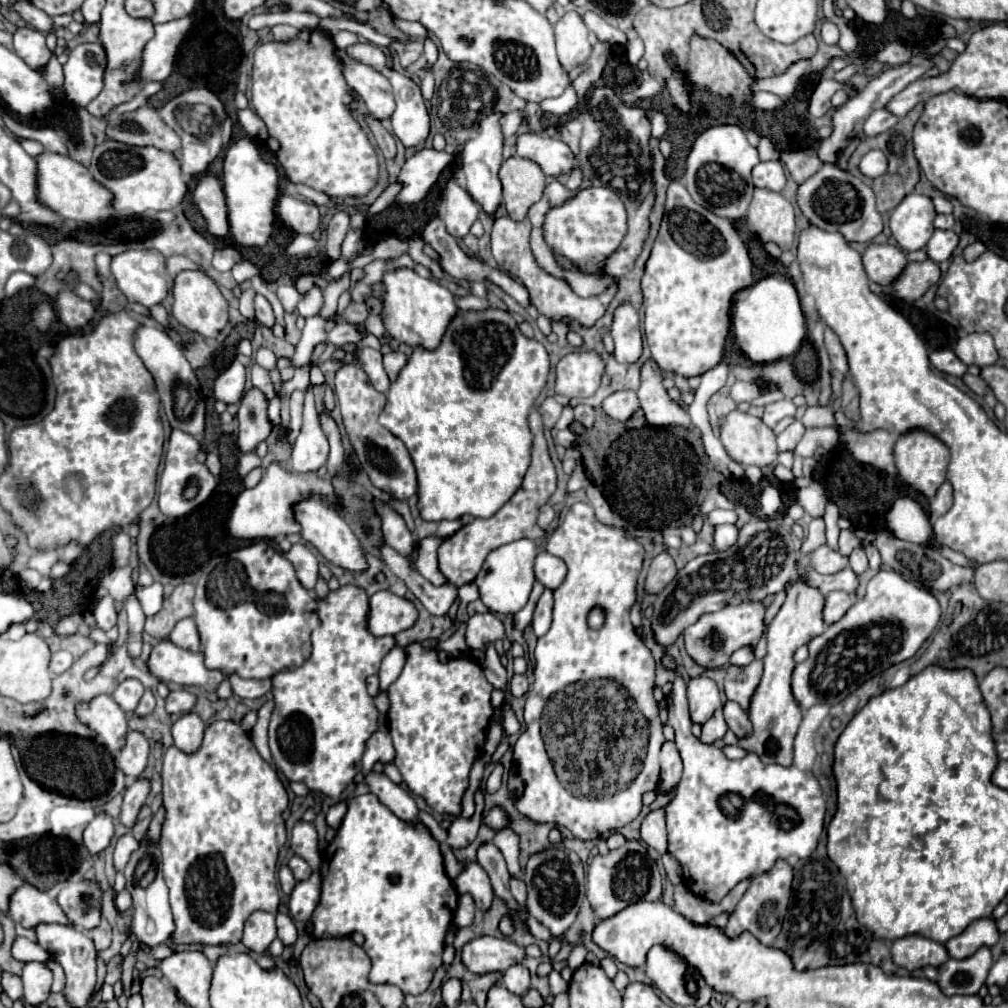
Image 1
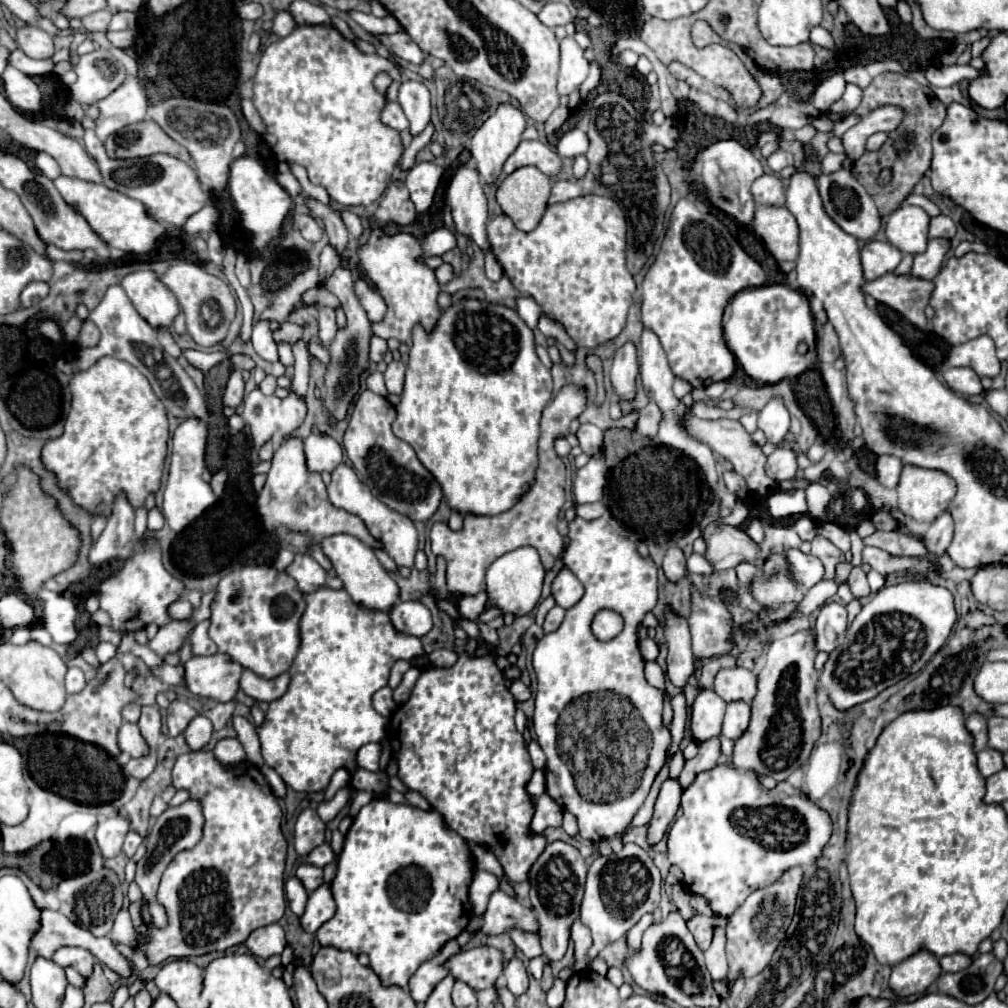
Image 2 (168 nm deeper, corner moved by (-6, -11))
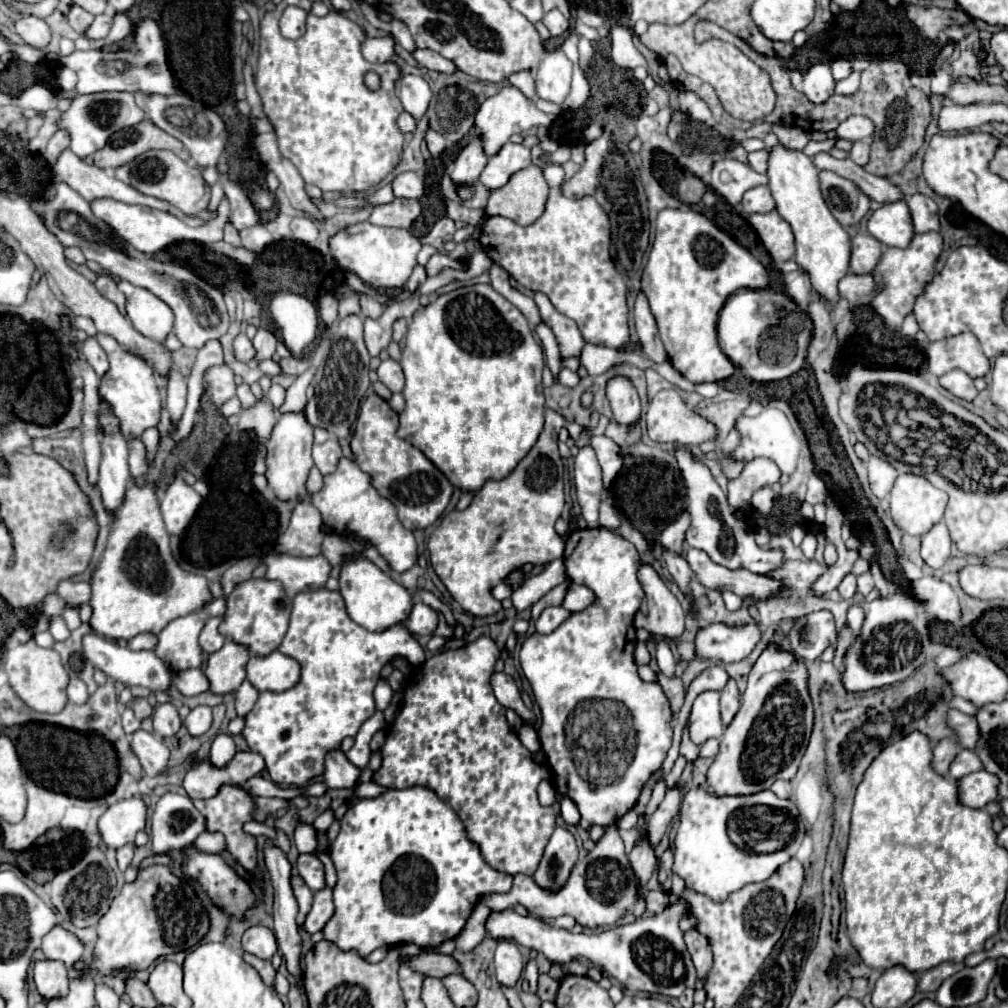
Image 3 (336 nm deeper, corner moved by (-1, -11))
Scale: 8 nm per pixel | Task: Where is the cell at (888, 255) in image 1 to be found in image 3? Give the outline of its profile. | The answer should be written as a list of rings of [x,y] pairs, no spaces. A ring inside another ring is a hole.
[[[856,234],[852,238],[852,254],[850,254],[850,272],[868,274],[880,262],[882,244],[870,234]]]

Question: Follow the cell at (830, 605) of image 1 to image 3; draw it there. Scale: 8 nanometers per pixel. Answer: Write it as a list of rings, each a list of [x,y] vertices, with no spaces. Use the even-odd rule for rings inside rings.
[[[820,610],[796,618],[786,638],[790,652],[798,660],[816,660],[828,646],[836,644],[838,634],[832,614],[828,610]]]

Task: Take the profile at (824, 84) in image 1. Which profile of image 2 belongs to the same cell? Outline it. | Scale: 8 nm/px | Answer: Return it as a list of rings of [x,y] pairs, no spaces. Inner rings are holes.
[[[833,74],[833,76],[829,76],[827,80],[823,80],[819,86],[817,86],[817,90],[813,92],[813,96],[811,96],[811,104],[813,104],[813,108],[817,110],[817,112],[821,112],[821,114],[825,114],[841,96],[843,96],[843,92],[845,92],[845,78],[843,78],[843,74]]]

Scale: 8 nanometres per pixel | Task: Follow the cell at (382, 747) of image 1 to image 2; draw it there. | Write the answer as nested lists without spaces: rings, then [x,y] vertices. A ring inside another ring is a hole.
[[[365,744],[357,752],[357,764],[365,770],[377,772],[379,770],[379,756],[381,756],[381,744]]]

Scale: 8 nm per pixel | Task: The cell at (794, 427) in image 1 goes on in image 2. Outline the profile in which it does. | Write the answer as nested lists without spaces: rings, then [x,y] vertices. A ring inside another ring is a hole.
[[[777,448],[767,458],[767,474],[773,480],[777,480],[777,482],[791,480],[795,476],[795,472],[797,472],[797,458],[799,458],[799,452],[797,450]]]

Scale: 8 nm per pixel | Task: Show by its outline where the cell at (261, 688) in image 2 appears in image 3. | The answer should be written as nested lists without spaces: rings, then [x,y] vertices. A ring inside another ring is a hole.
[[[274,650],[266,656],[252,654],[248,660],[248,680],[260,690],[284,692],[300,682],[300,664],[294,658]]]

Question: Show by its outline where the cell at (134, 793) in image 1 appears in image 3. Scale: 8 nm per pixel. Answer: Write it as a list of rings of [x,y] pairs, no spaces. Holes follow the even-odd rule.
[[[126,844],[126,846],[118,848],[118,868],[120,868],[122,872],[130,866],[132,856],[134,856],[134,846],[132,846],[132,844]]]

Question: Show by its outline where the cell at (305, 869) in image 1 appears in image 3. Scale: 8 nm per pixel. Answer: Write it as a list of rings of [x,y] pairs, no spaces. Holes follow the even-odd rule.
[[[300,854],[298,858],[298,874],[304,878],[304,882],[316,892],[326,886],[324,880],[324,864],[316,854]]]

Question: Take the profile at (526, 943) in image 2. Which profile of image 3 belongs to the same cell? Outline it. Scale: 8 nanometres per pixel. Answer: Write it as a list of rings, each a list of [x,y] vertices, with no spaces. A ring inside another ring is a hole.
[[[530,960],[530,962],[526,964],[524,978],[530,982],[530,992],[536,992],[536,982],[538,982],[538,968],[536,968],[536,962],[534,962],[534,960]]]

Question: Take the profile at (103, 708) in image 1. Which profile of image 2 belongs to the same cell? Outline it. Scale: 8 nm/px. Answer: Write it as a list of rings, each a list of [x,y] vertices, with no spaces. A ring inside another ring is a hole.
[[[123,722],[121,730],[117,730],[117,744],[121,752],[127,752],[131,758],[139,758],[147,754],[147,744],[137,728],[137,724]]]

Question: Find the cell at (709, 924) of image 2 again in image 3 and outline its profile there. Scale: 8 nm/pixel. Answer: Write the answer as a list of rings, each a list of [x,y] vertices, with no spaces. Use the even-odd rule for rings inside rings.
[[[692,928],[692,930],[684,932],[684,942],[686,942],[688,954],[694,962],[696,978],[704,980],[712,968],[712,950],[710,950],[708,940],[696,928]]]

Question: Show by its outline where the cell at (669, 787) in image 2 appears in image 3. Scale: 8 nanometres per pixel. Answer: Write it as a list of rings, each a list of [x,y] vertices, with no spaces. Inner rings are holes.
[[[638,840],[628,858],[630,858],[632,872],[636,874],[636,882],[640,882],[640,890],[646,888],[646,882],[650,880],[654,872],[654,864],[656,864],[654,850],[644,840]]]

